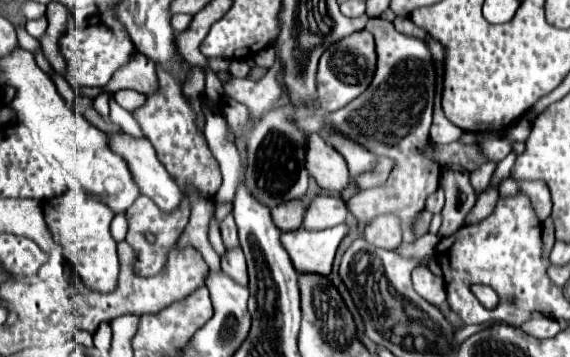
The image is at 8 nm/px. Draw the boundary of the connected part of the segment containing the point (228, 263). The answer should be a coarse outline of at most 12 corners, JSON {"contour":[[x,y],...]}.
{"contour":[[241,249],[221,257],[221,269],[239,285],[247,285],[247,265]]}

